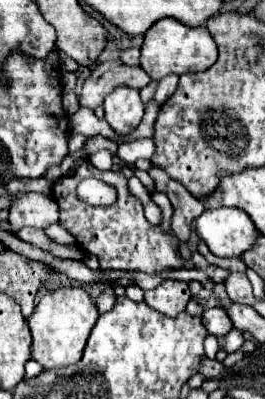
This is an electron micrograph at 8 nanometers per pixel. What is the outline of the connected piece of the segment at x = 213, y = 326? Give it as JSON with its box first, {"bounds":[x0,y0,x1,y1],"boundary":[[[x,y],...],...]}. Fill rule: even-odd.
{"bounds":[203,307,233,337],"boundary":[[[213,307],[213,309],[205,309],[203,313],[203,323],[205,323],[205,329],[219,337],[219,335],[227,335],[231,329],[233,329],[233,323],[229,321],[229,315],[225,313],[223,307]]]}

